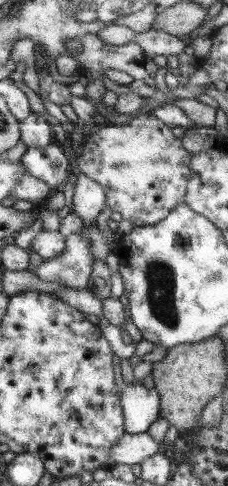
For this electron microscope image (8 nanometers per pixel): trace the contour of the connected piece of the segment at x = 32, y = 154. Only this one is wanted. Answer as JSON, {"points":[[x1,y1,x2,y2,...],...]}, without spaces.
{"points":[[56,144,46,147,27,147,20,157,21,166,27,170,31,177,37,177,51,189,64,183,69,163,60,146]]}

